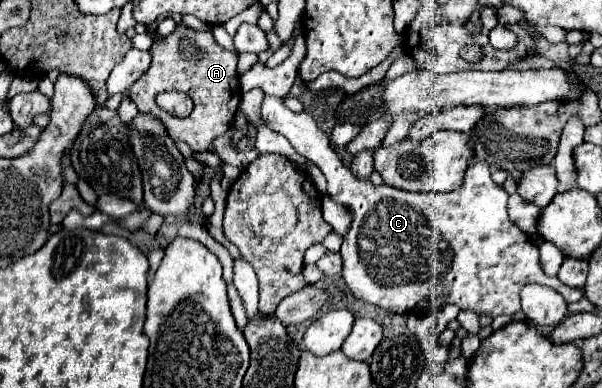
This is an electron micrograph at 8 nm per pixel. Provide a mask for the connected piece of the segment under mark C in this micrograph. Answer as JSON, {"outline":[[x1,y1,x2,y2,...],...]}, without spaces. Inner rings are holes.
{"outline":[[265,96,263,106,261,106,261,120,263,120,263,124,265,124,267,128,271,128,271,130,283,134,283,136,291,142,291,146,293,146,301,156,309,158,311,162,315,162,315,164,319,166,319,170,321,170,321,172,325,174,325,178,327,178,329,196,331,196,335,202,341,202,341,204,345,204,345,206,351,210,353,222,351,222,349,232,347,232,345,238,343,238,341,258,343,258,343,278,345,278,349,290,353,292,353,296,355,296,357,300,363,300,363,302,373,304,373,306,379,306,379,308,383,308,383,310,401,310,401,312,409,312,409,310,423,308,423,306,457,304,461,310,473,310,473,312,477,312,477,314,491,314,491,316,509,314,509,316,511,316,511,314,515,314,515,312,519,310,519,292,521,292,521,288,523,288,525,284,545,284,545,286,557,290,567,302,577,302,577,300,581,300,581,298,585,296,585,294,583,294,583,292,585,292,583,288,569,288,569,286,565,286,559,278,547,276,547,274,543,272,543,268,541,268,541,264,539,264,539,248,537,248,535,244,531,244,531,240,525,236,525,232,521,232,521,230,509,220,509,216,507,216,507,198,509,198,509,194,507,194,501,186,497,186,497,184,491,180,491,168,489,168,489,164,485,164,485,162,481,162,481,160,473,160,473,164,469,164,469,168,467,168,467,172,465,172,465,178,463,178,461,188,457,188,457,190,453,190,453,192,405,192,405,190,399,190,399,188,393,188,393,186,387,186,387,184,375,186,371,180,357,180,357,176,353,176,351,168,347,168,347,166,343,164,341,156,331,148,331,142,329,142,327,132,319,126,319,122,317,122,309,112,299,112,299,114,295,114,295,112,291,112,289,108,283,106,281,98],[453,262,455,262,455,274,453,274,453,280,449,280,449,278,447,278,447,272,451,270]]}

